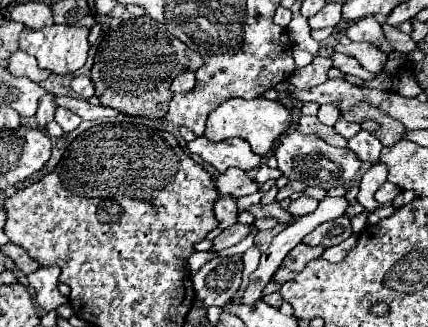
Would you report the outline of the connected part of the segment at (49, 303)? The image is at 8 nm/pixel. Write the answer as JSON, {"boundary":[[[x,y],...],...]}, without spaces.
{"boundary":[[[39,267],[35,273],[27,275],[31,287],[37,293],[37,303],[45,311],[53,311],[67,303],[67,297],[59,293],[59,267]]]}

